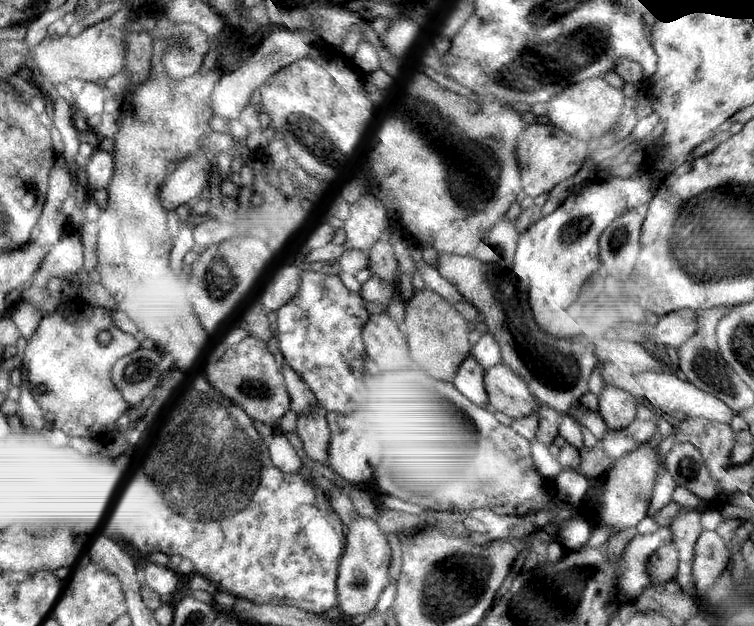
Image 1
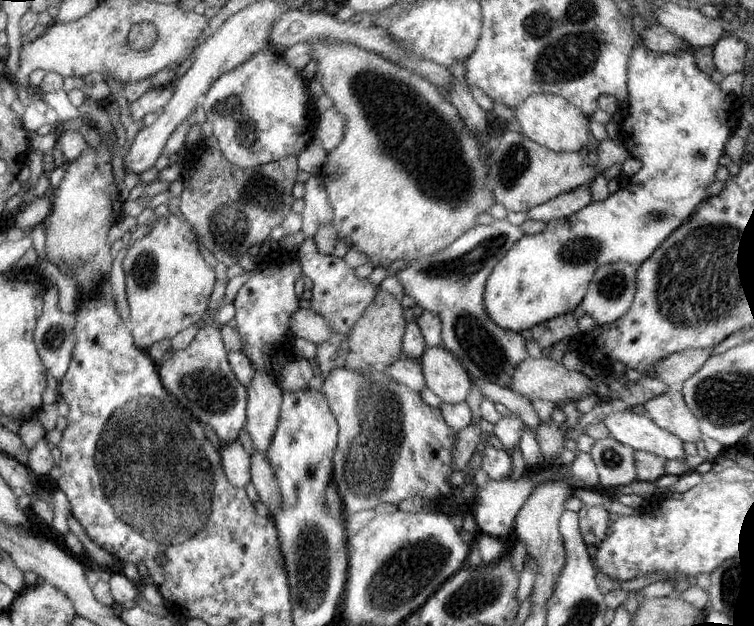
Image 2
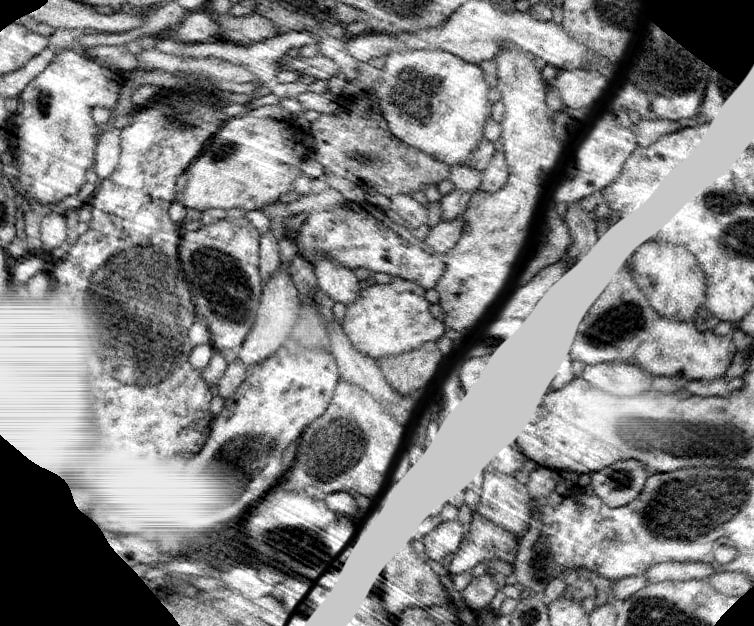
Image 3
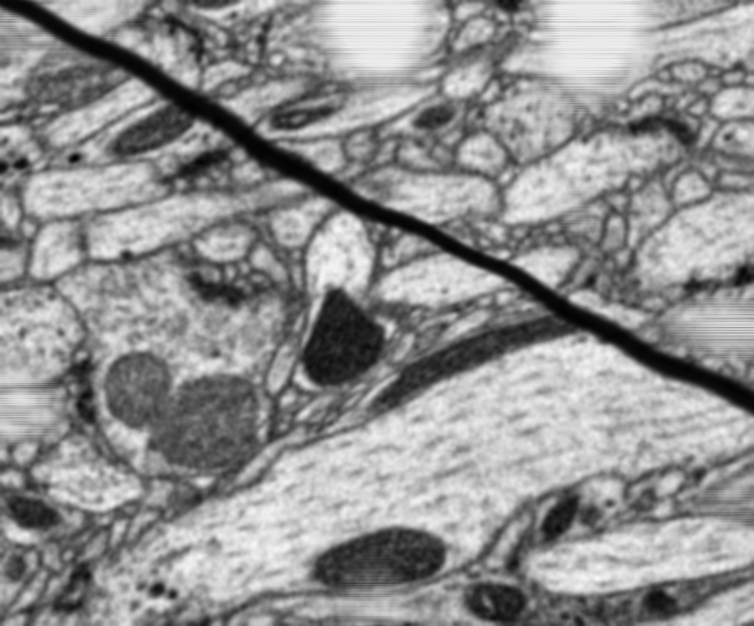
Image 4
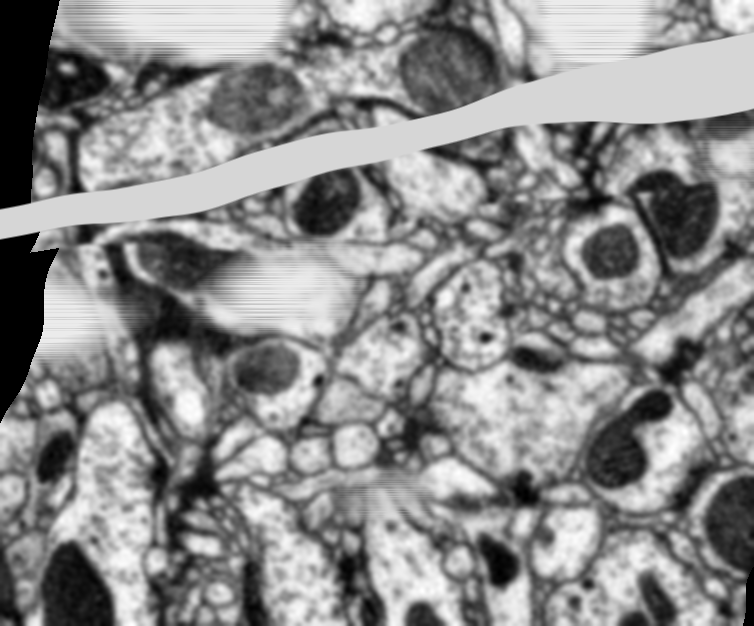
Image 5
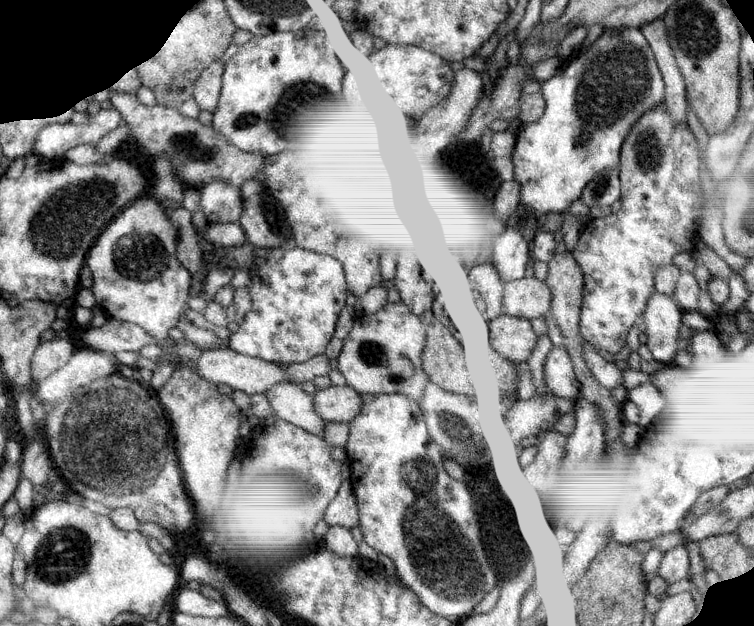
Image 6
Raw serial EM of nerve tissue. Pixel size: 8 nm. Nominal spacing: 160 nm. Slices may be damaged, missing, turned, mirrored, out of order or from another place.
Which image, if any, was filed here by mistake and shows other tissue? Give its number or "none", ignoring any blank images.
4

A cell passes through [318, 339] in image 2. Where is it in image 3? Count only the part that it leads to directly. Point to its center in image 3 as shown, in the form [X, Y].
[341, 285]

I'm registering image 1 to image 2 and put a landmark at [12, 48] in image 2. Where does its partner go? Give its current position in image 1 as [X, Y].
[43, 57]

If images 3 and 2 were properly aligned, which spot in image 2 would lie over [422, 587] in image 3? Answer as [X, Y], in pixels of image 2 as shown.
[508, 491]

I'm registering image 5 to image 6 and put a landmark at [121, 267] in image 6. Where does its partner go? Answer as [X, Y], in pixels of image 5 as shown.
[615, 225]

